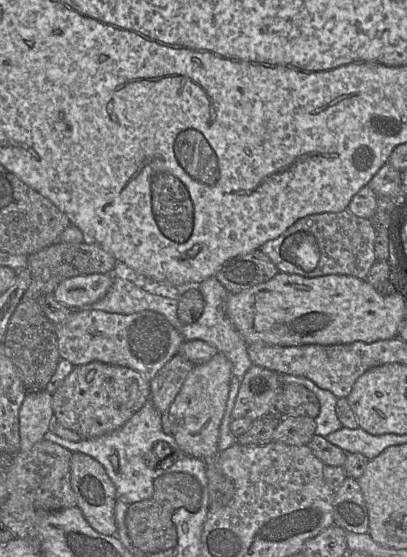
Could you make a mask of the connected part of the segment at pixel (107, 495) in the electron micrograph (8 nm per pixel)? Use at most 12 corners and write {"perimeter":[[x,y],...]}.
{"perimeter":[[72,453],[77,507],[98,533],[115,535],[116,489],[102,465]]}

